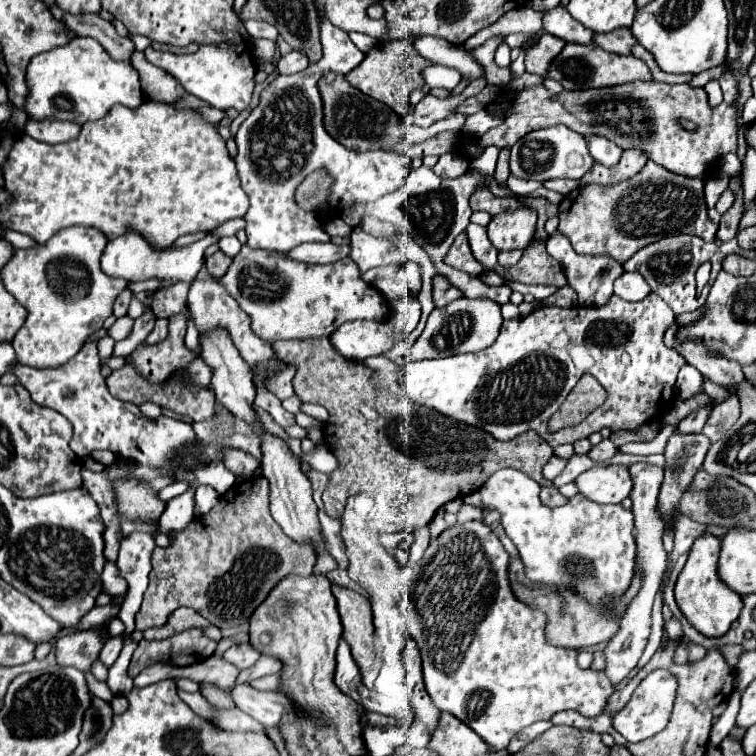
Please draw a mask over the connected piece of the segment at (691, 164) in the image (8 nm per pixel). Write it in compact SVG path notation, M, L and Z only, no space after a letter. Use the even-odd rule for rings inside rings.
M635 81L619 87L605 89L587 89L587 91L561 91L559 95L549 93L543 83L531 85L517 95L517 109L513 109L513 117L507 117L499 127L489 129L479 141L477 147L485 149L489 145L503 149L513 147L517 139L525 137L531 131L551 127L551 125L567 125L569 129L581 135L605 135L615 141L621 149L639 147L647 153L647 157L667 171L685 175L685 177L701 177L721 161L725 153L735 153L737 149L737 109L731 103L721 103L711 109L707 103L707 93L703 89L693 89L689 85L669 85L657 81ZM615 111L627 111L623 117L615 117ZM681 117L697 123L697 133L689 133L677 125Z

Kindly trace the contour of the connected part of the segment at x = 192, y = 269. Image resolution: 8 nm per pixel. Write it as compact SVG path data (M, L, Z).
M125 233L121 237L117 237L117 241L109 241L105 251L103 251L103 259L101 259L101 269L105 275L109 277L121 277L125 281L145 281L145 279L159 279L161 285L159 289L165 289L169 285L175 285L179 281L193 281L201 269L203 261L203 253L209 245L217 243L219 239L215 235L207 235L205 239L191 243L187 247L173 247L173 259L163 259L161 253L143 239L137 237L137 233Z

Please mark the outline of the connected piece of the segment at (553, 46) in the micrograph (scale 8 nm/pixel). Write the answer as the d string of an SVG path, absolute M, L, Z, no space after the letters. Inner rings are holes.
M545 33L539 43L531 49L527 49L525 53L525 67L527 73L535 73L543 79L547 79L551 61L561 53L561 49L565 47L565 41L561 41L559 37L553 37L549 33Z

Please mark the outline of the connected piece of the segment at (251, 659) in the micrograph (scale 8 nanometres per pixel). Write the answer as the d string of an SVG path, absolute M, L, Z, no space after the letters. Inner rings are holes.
M239 643L239 645L229 647L223 653L223 657L225 657L225 661L233 663L237 669L247 669L259 659L259 653L253 651L253 647L249 643Z

